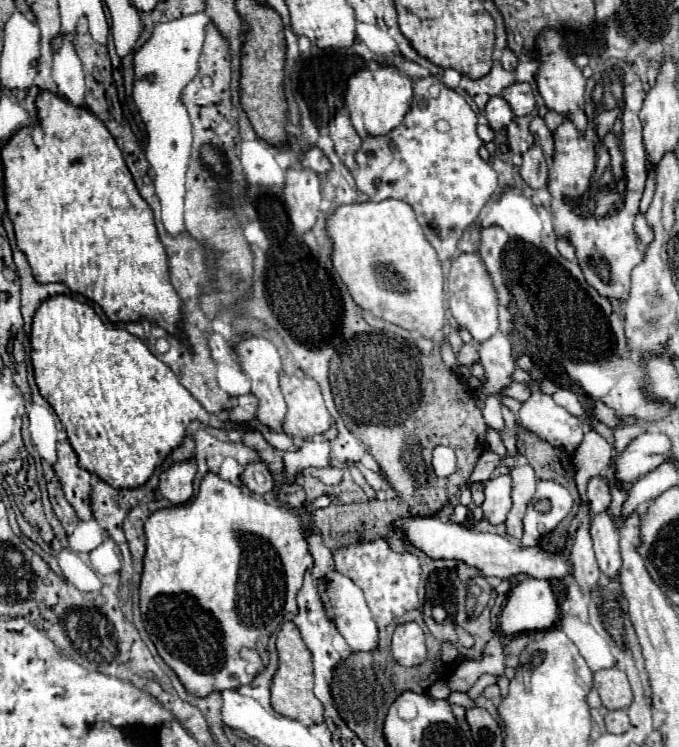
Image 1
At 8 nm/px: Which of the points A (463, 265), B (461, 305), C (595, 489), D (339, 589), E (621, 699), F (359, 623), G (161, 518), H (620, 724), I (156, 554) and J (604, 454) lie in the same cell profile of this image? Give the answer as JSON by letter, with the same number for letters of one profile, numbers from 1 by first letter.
{"A":1,"B":1,"C":2,"D":3,"E":4,"F":3,"G":5,"H":6,"I":5,"J":7}

